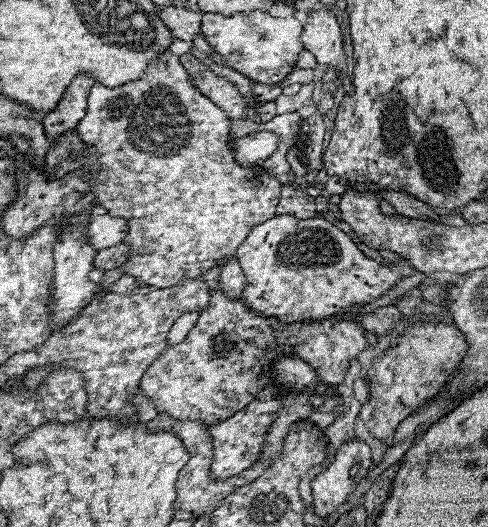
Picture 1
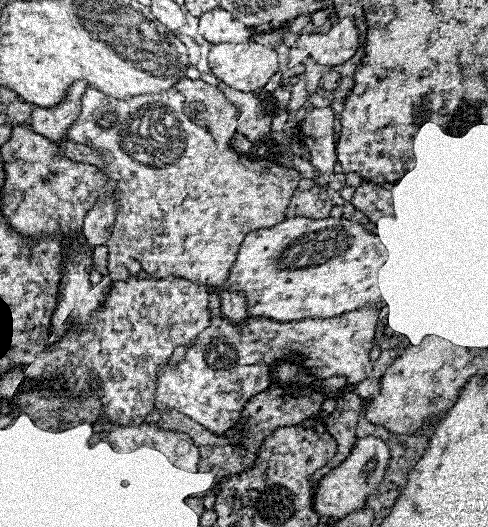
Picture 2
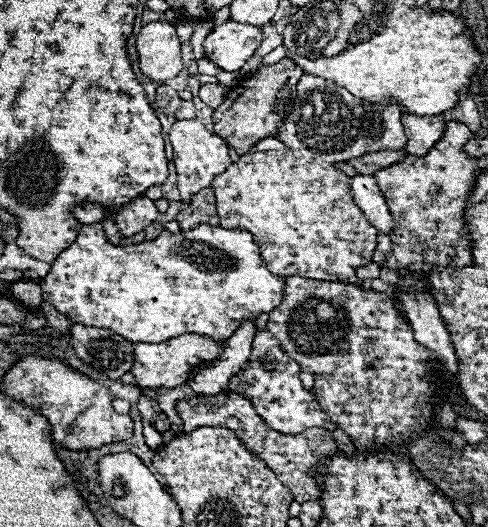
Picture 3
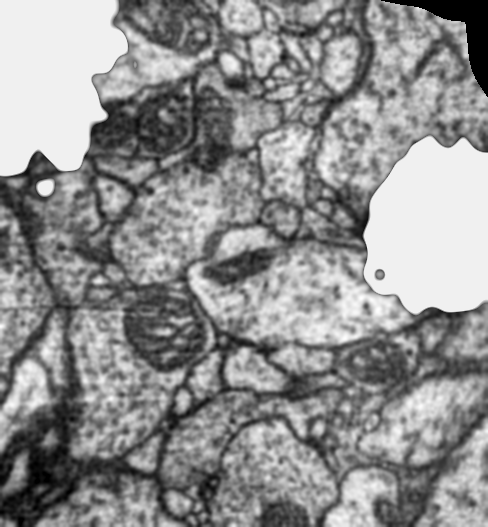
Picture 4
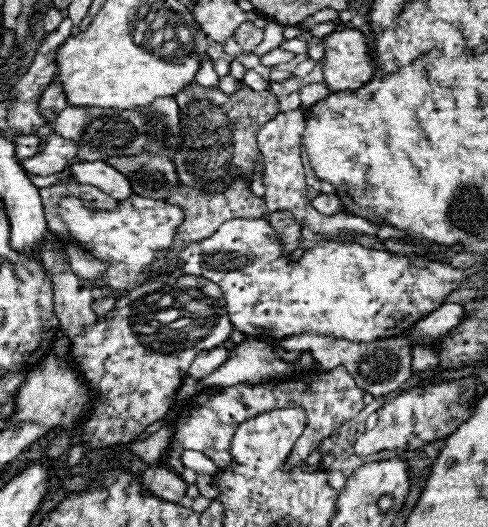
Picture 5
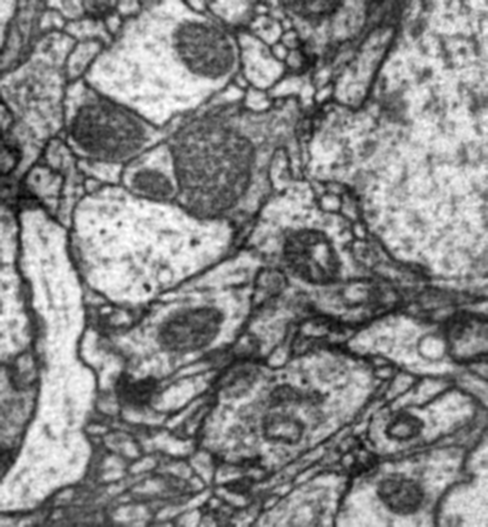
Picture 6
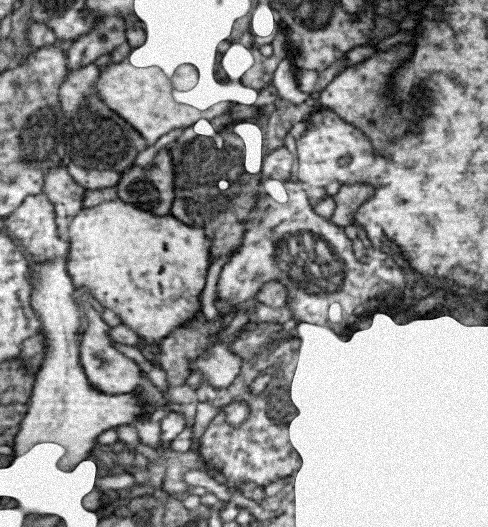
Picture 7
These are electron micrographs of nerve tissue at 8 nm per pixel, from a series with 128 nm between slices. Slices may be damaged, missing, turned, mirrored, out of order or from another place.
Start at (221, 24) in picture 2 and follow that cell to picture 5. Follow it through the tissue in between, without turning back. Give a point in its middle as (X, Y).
(218, 17)

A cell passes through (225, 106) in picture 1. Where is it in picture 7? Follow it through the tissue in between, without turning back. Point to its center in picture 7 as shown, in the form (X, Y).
(215, 174)

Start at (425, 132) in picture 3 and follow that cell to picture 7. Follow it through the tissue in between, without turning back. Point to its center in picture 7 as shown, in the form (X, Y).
(34, 223)

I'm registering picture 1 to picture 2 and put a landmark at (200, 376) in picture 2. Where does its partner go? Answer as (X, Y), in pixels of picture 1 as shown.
(200, 375)

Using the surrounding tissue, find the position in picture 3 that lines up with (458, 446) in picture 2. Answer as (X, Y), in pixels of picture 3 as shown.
(35, 460)

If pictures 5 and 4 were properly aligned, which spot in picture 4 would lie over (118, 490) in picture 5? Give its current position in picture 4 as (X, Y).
(115, 501)

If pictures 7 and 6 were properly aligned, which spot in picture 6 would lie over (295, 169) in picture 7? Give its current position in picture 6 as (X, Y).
(305, 164)

